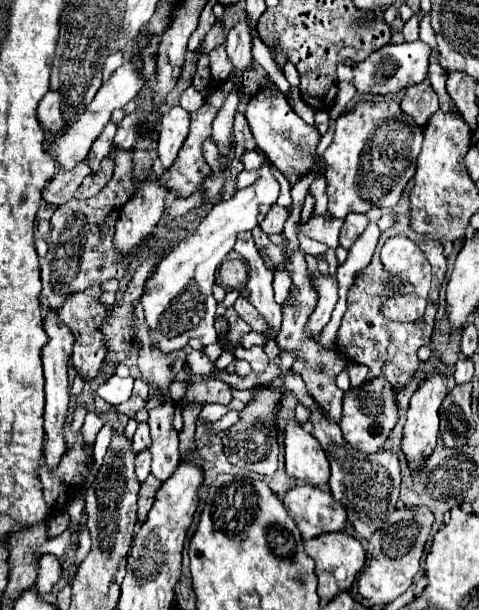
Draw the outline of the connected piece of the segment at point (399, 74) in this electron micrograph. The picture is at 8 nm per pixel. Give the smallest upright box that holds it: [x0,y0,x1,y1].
[352,42,432,94]

